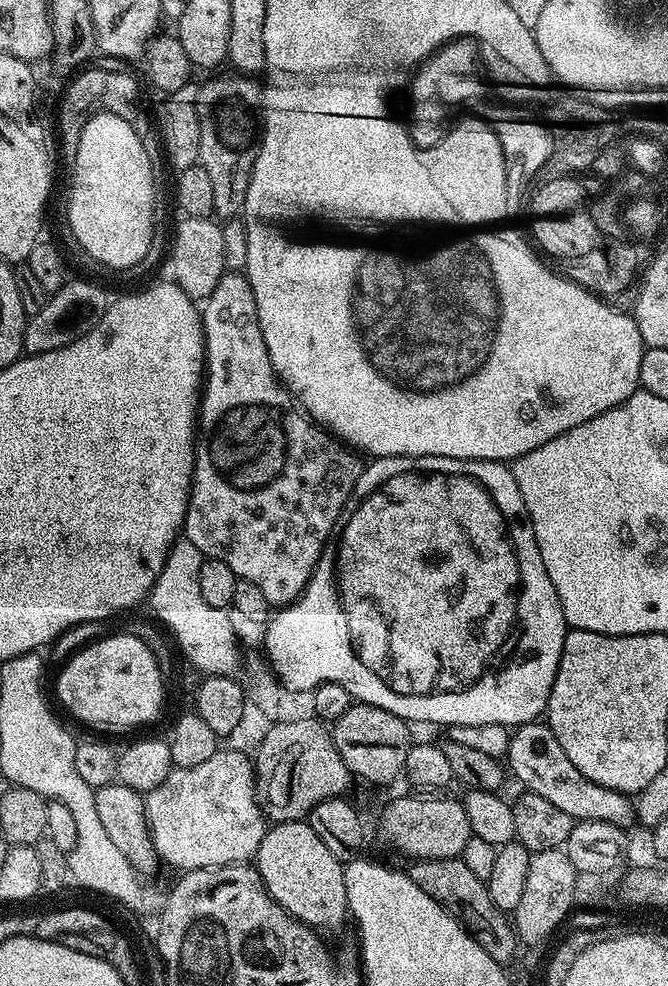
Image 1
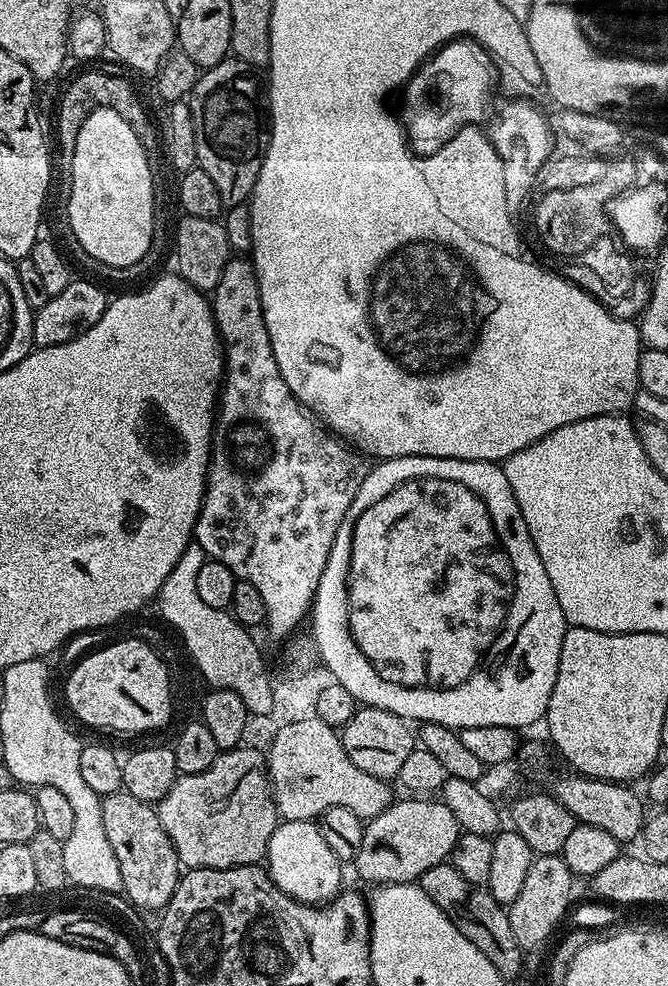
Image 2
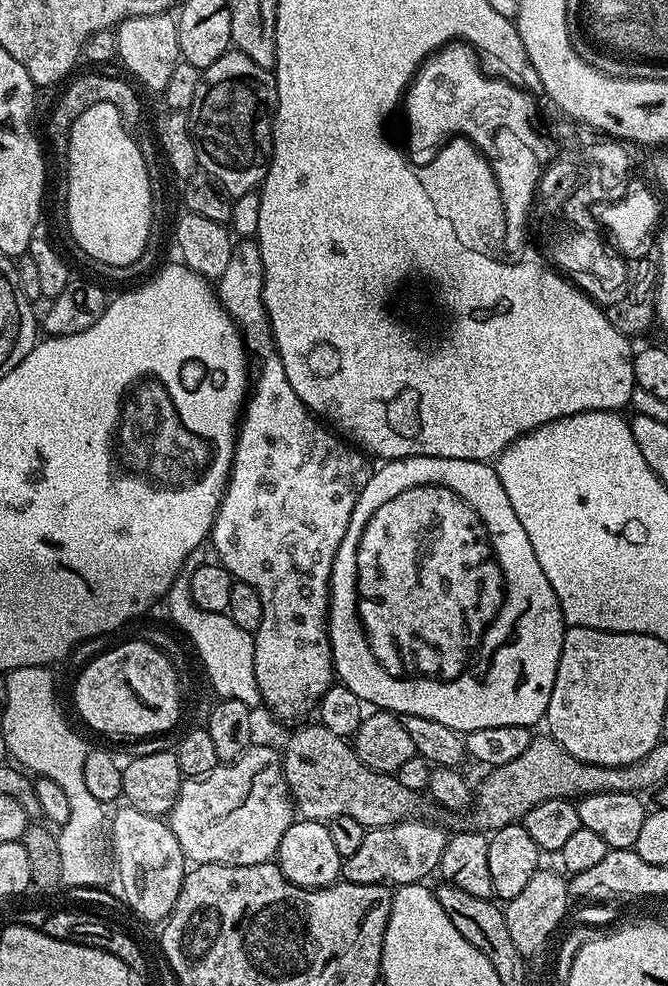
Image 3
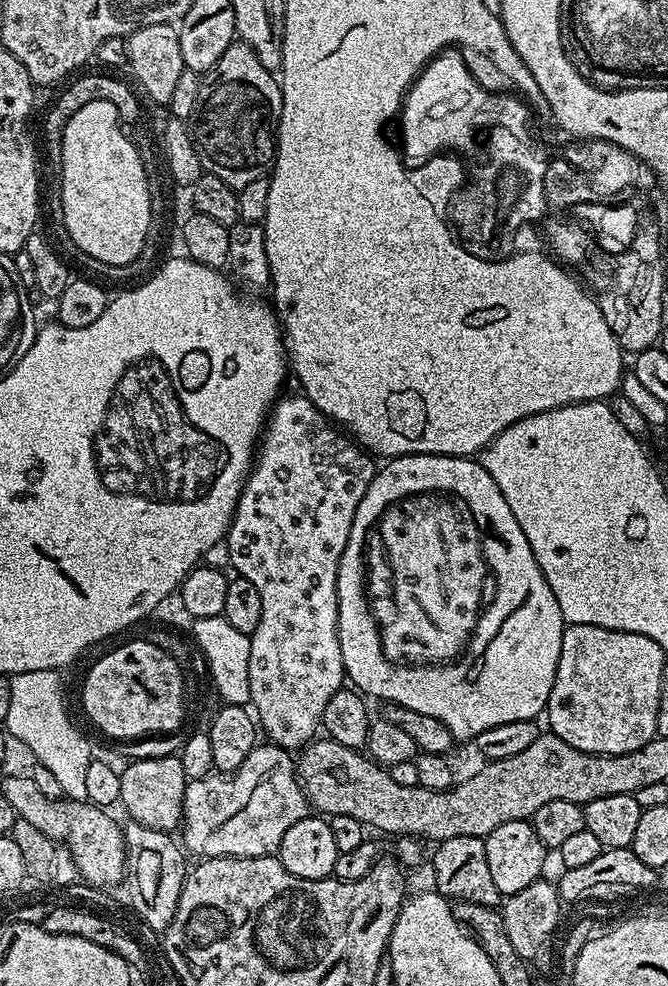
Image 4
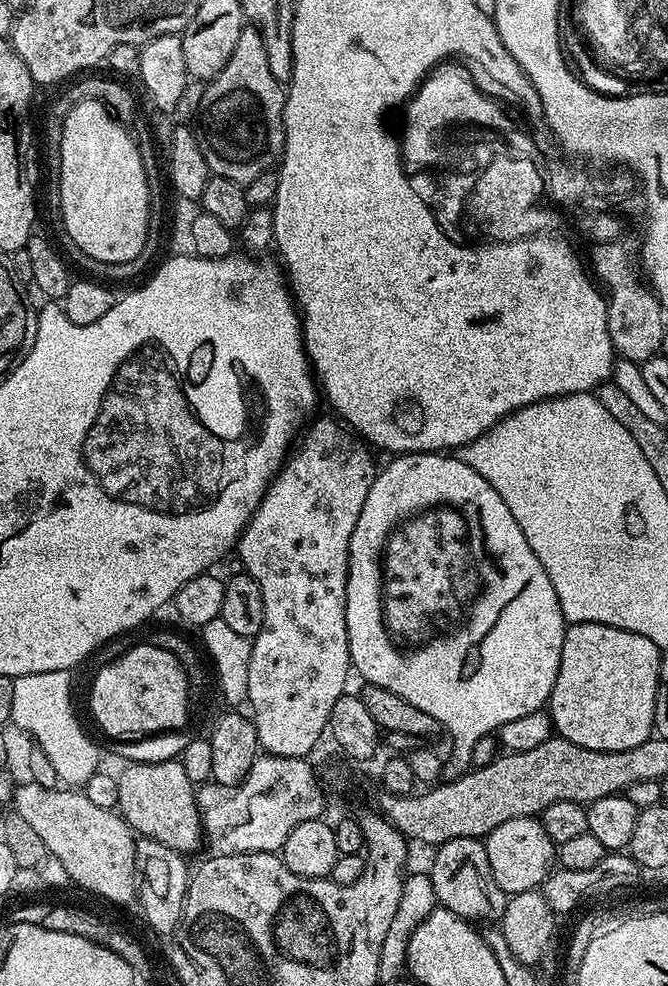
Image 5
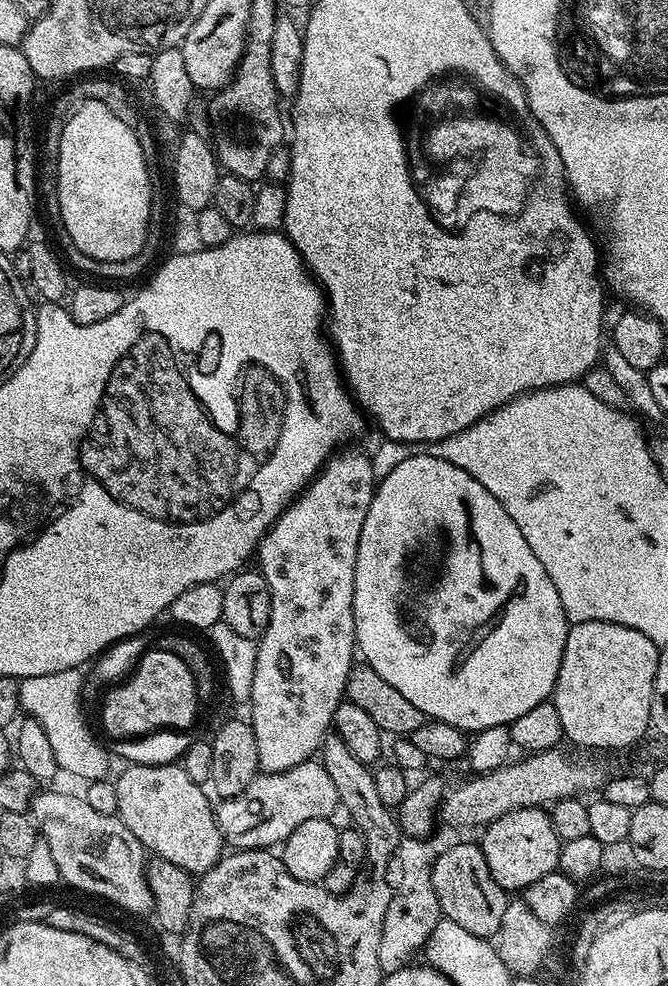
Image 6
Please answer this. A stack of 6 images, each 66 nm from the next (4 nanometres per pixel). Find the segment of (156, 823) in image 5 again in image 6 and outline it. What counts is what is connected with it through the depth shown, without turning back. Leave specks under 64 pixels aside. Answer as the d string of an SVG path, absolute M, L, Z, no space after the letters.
M129 763L125 768L120 777L115 777L114 783L118 794L116 815L126 830L130 830L130 834L134 834L153 857L174 862L174 866L190 874L209 872L226 852L213 801L208 801L209 793L201 785L190 782L179 763Z

